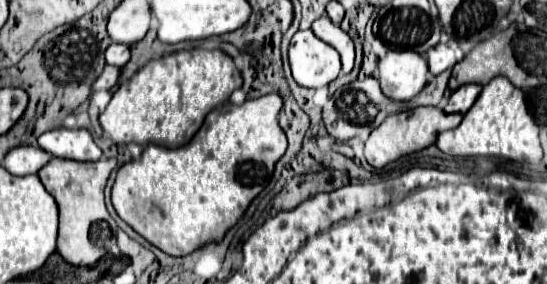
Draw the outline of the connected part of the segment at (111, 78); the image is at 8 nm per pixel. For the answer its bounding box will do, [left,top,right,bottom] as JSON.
[93,66,121,90]

